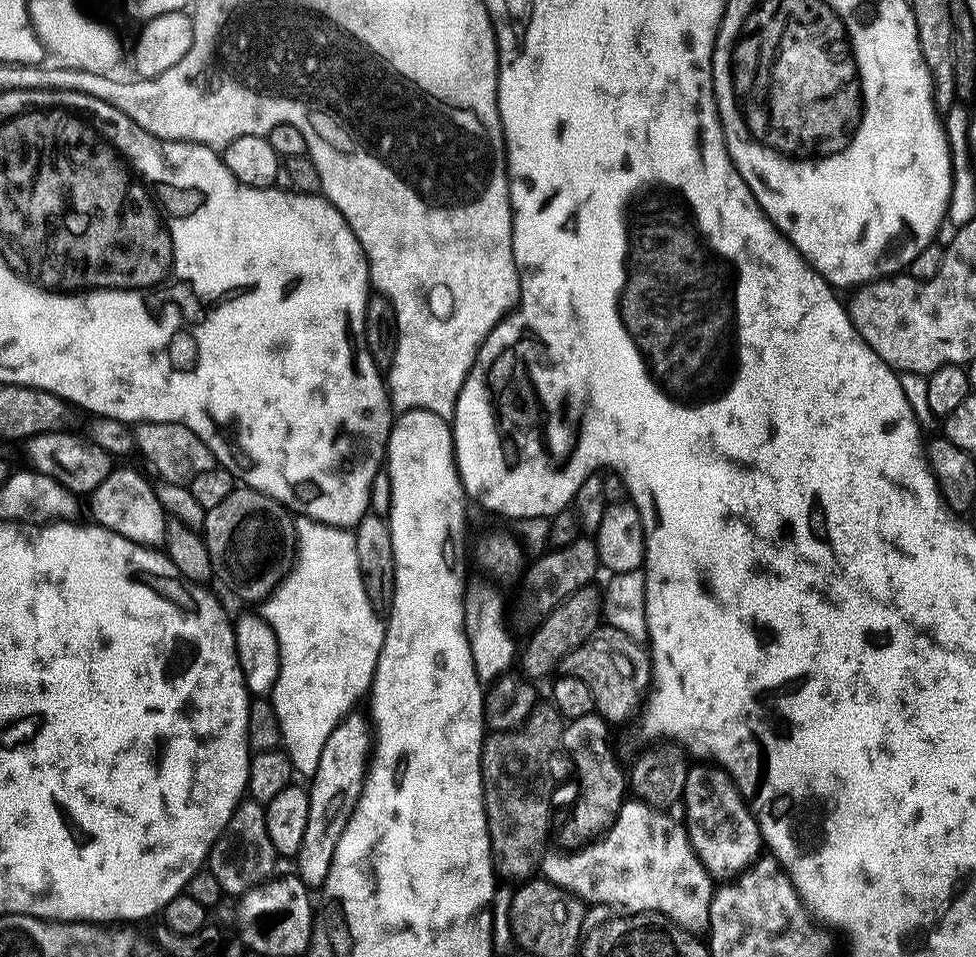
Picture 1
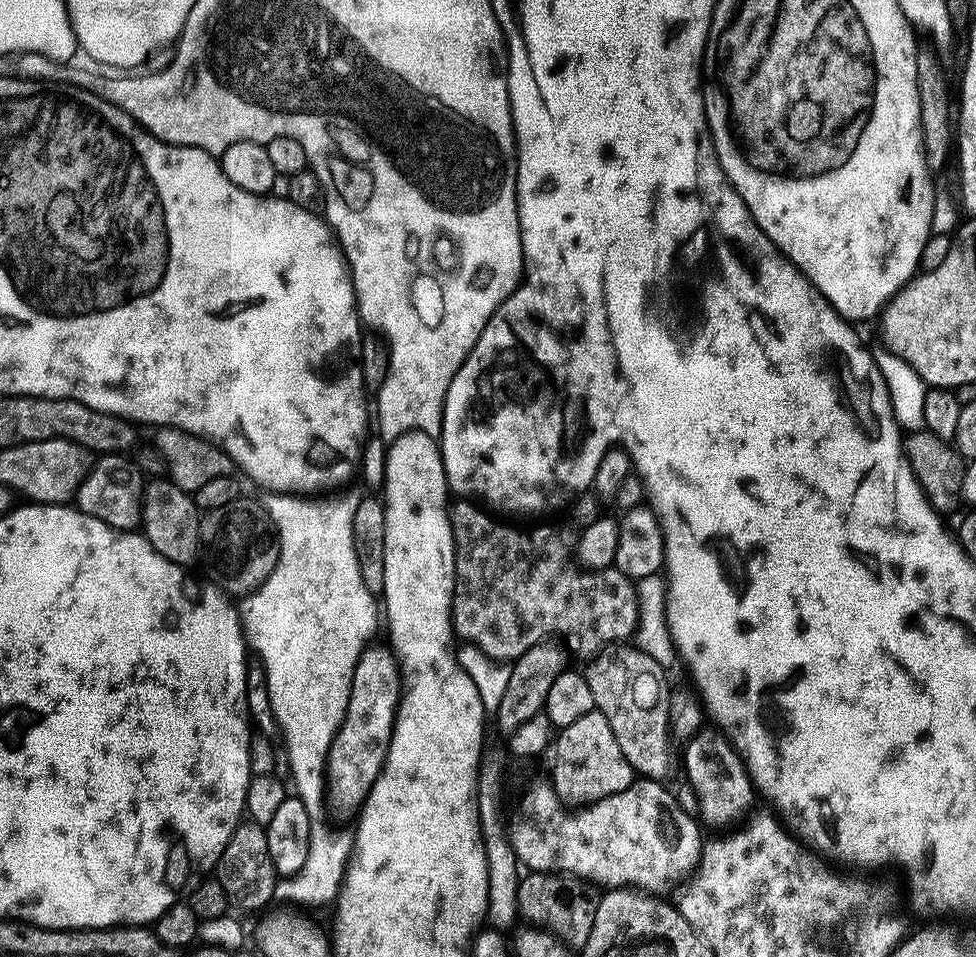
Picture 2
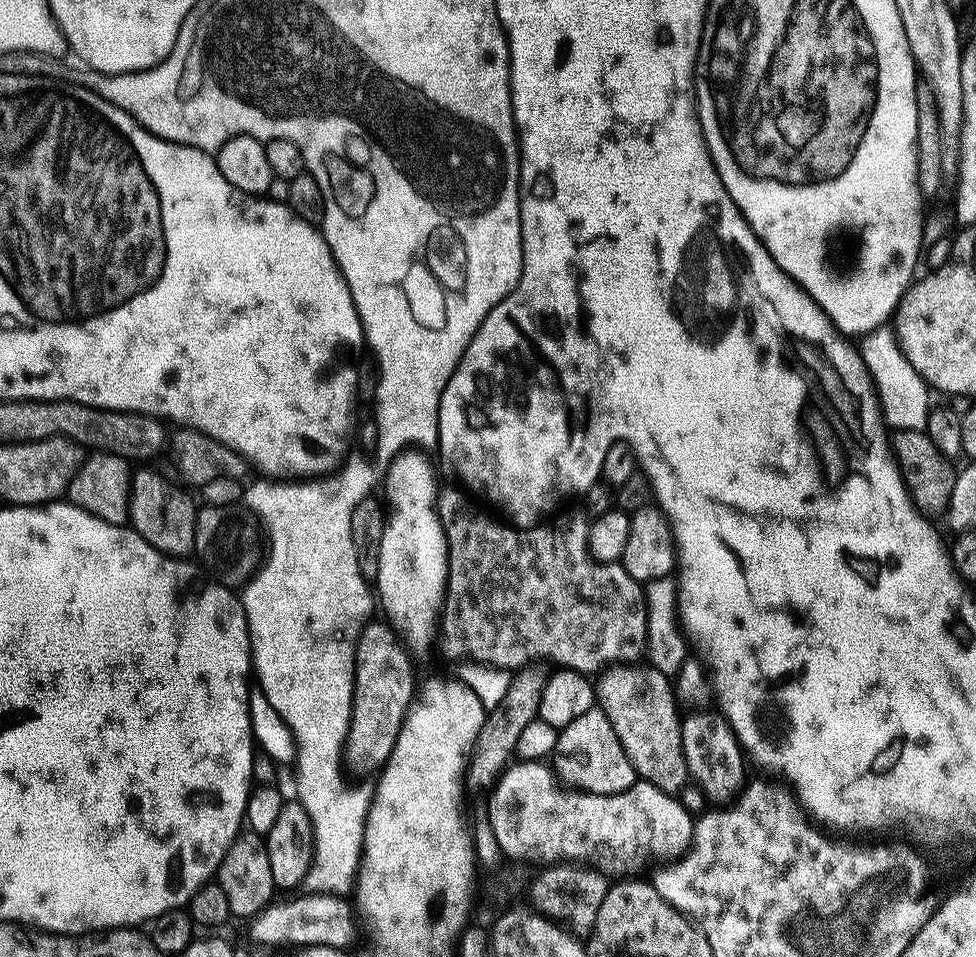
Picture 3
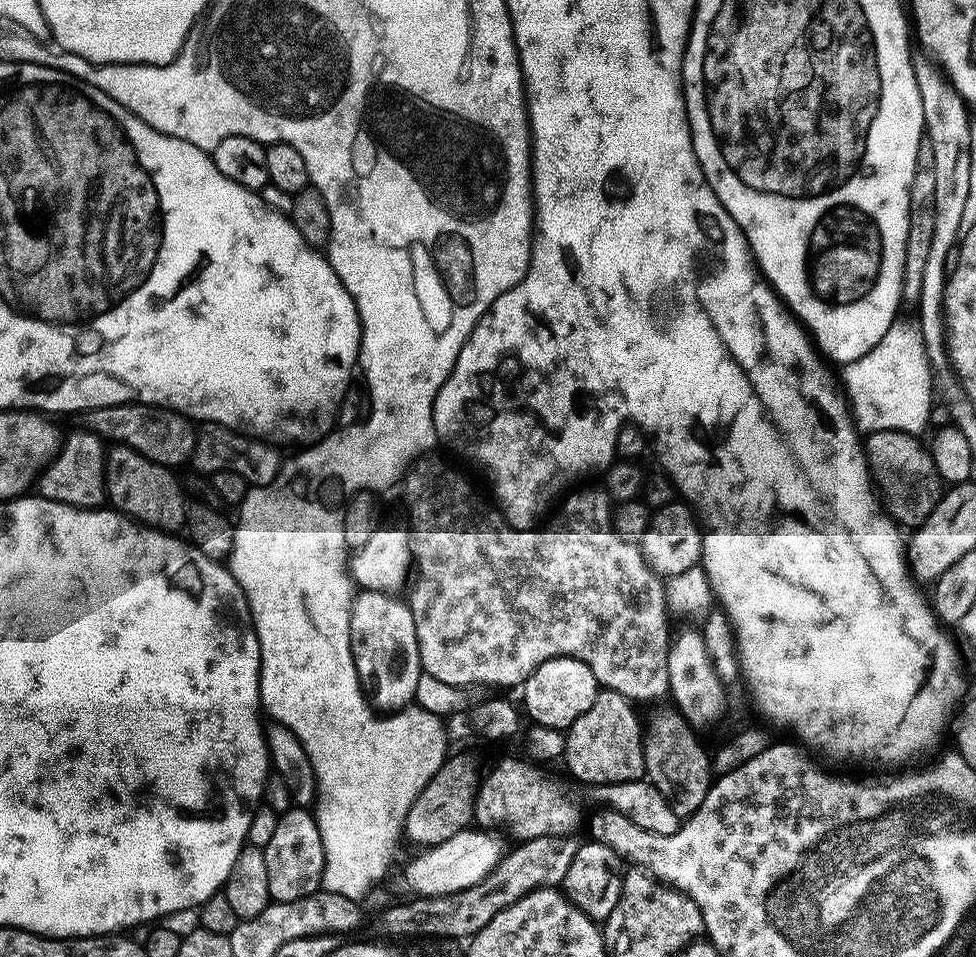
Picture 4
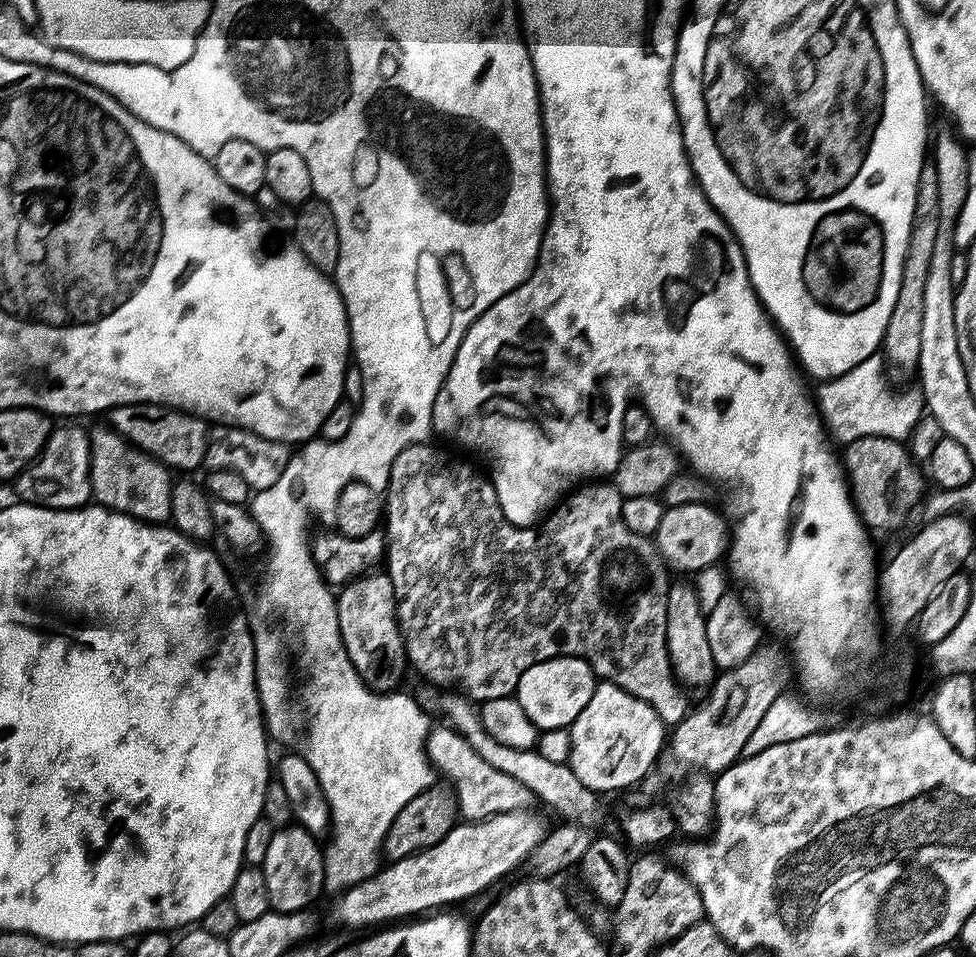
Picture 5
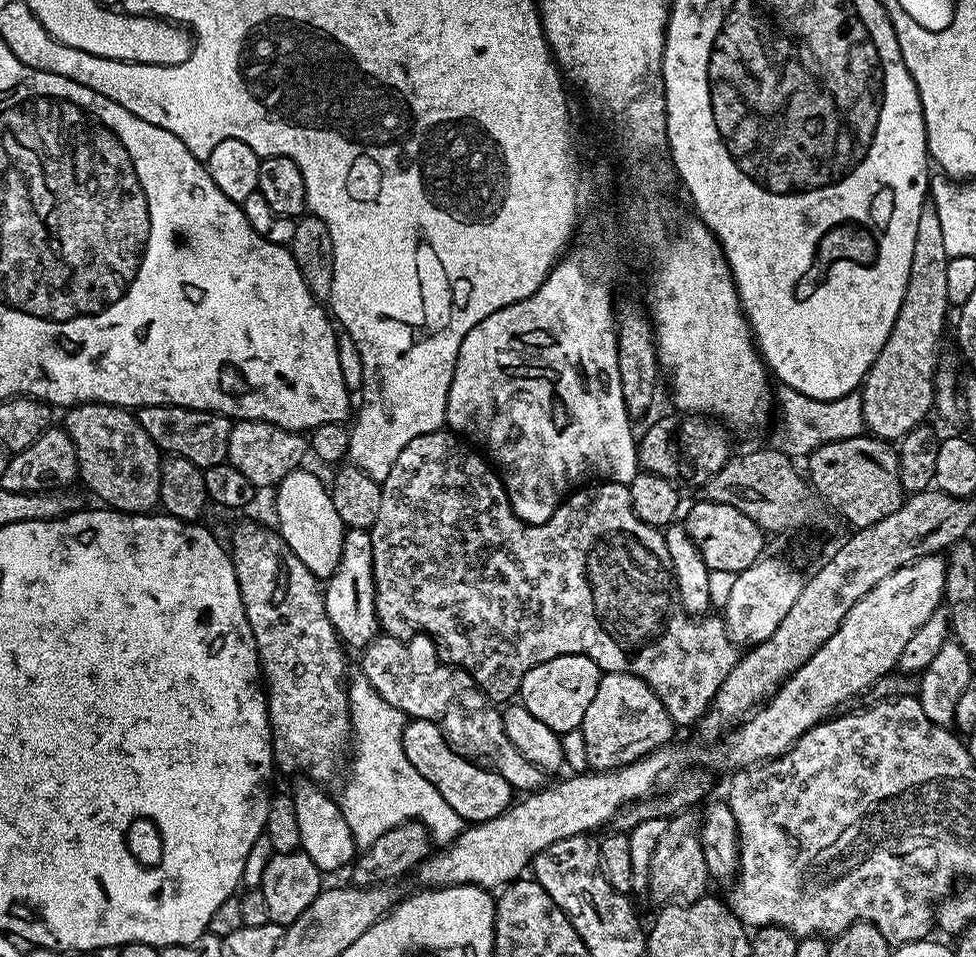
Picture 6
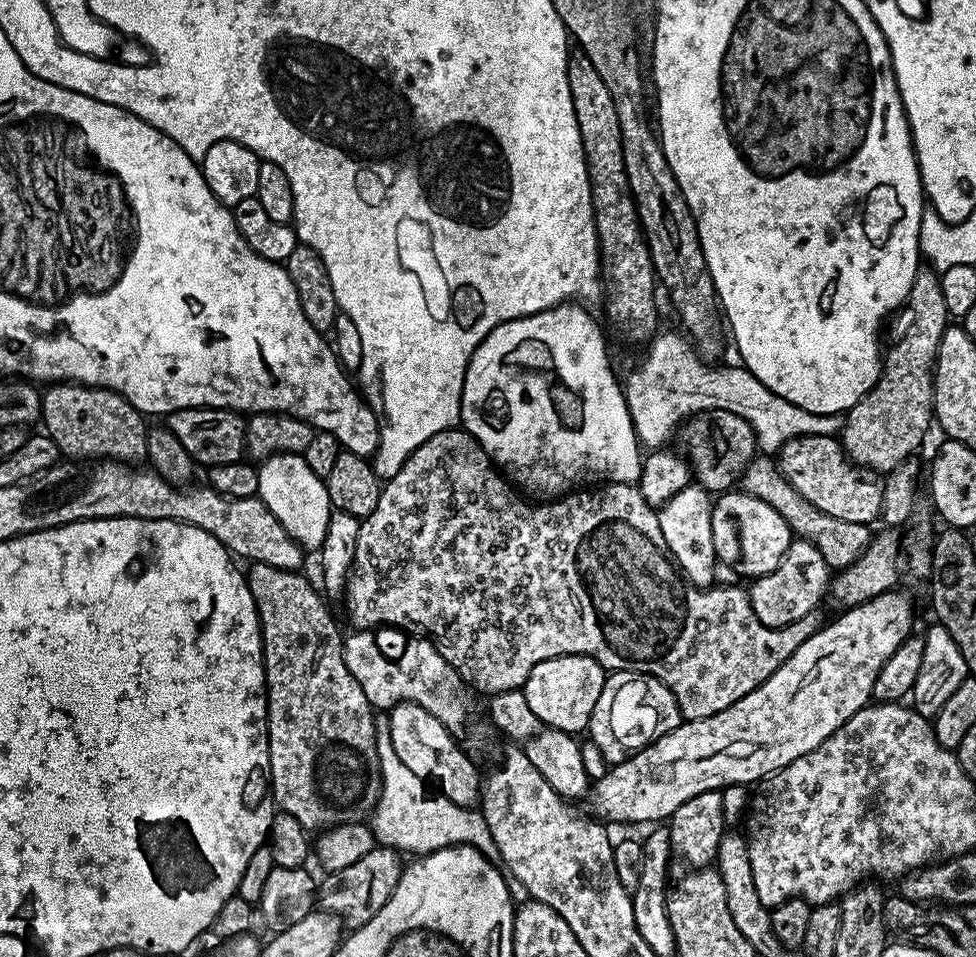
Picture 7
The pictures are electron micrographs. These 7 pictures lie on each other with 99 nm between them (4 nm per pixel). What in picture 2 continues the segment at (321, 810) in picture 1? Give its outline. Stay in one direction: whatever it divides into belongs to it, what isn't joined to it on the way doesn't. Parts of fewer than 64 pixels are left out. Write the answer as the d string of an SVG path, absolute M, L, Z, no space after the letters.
M388 646L369 647L354 670L348 705L328 751L326 808L330 814L332 811L334 819L351 821L364 807L368 792L380 777L384 759L388 757L388 744L396 724L401 691L402 681L396 653Z

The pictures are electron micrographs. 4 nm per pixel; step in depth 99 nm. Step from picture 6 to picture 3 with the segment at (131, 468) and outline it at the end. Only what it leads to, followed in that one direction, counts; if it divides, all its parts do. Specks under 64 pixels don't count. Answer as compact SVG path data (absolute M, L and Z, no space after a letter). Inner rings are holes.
M140 466L131 473L128 485L128 518L131 527L150 546L154 546L165 556L184 558L196 546L196 517L198 509L183 492L179 483L171 484L160 472L151 472L151 467ZM180 488L181 489L180 489ZM189 552L189 553L188 553Z

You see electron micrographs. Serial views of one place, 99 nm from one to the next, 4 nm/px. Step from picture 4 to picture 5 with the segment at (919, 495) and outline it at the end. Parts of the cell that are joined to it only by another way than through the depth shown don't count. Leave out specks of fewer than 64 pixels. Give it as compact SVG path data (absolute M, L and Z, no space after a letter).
M885 436L858 438L843 449L842 467L856 513L869 529L902 527L907 522L908 515L915 508L917 511L925 499L925 473L921 465L913 459L909 449L899 440L891 440Z

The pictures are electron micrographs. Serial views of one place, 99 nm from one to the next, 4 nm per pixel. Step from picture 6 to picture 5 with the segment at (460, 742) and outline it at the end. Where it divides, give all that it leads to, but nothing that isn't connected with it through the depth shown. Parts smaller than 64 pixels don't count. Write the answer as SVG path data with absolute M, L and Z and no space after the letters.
M459 695L450 697L444 704L444 712L448 715L447 723L455 728L462 738L466 738L466 742L470 742L470 746L474 746L474 750L478 750L478 754L486 758L486 762L490 762L490 766L502 770L504 774L510 774L512 778L518 778L518 782L522 782L531 790L533 797L539 801L541 799L560 812L565 812L568 815L565 817L571 818L575 823L596 826L604 816L603 810L600 809L601 797L582 786L578 778L574 778L574 770L568 763L550 762L531 748L515 749L513 746L504 746L486 732L479 707L467 695Z

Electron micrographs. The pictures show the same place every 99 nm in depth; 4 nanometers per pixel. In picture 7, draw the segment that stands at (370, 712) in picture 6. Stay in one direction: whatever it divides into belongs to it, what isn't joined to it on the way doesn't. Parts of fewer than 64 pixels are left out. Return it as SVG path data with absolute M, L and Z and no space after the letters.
M387 719L376 721L376 745L380 759L381 790L376 807L370 813L370 831L381 845L404 854L427 854L442 848L454 848L458 844L470 844L485 854L493 851L490 826L486 826L483 811L450 803L445 796L425 784L422 778L418 778L418 774L402 766L390 742Z

